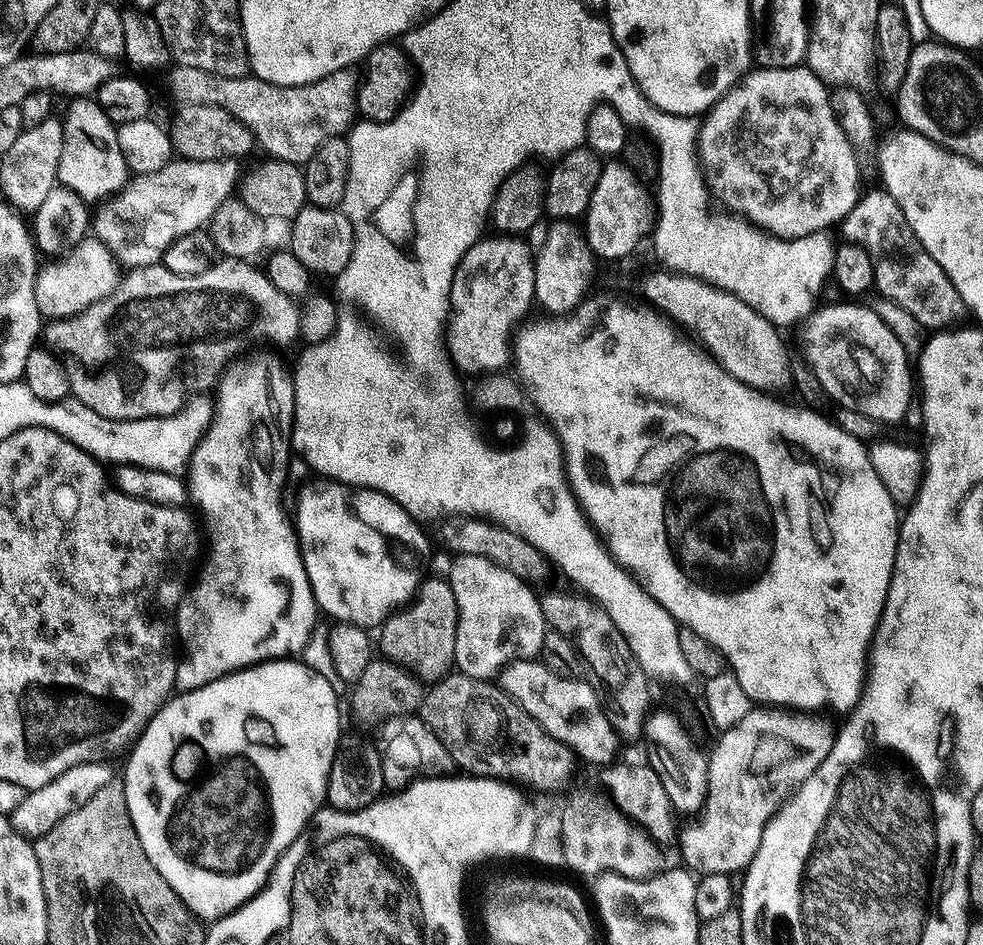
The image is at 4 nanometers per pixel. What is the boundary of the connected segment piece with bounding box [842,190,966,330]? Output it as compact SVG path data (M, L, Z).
M865 191L850 210L850 214L845 216L842 221L843 239L853 244L863 245L868 249L874 257L875 291L878 290L886 299L893 300L902 311L909 312L918 323L932 328L928 330L944 330L949 326L959 325L963 321L960 319L964 315L966 316L966 309L958 290L954 290L954 286L950 282L950 278L946 278L942 266L938 266L938 262L934 262L934 258L930 258L930 254L920 245L916 235L907 226L908 222L903 216L898 202L888 191Z

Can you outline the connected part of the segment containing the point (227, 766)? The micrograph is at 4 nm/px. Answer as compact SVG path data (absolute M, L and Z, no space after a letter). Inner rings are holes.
M299 659L265 660L251 668L231 672L229 676L218 678L198 690L180 692L165 700L132 745L127 753L128 765L124 768L122 779L126 790L126 806L130 810L134 830L138 830L138 838L142 842L142 850L146 850L146 858L154 862L154 870L158 870L158 874L162 874L162 878L170 882L174 894L178 894L178 898L182 898L184 905L201 921L220 920L229 912L241 908L251 896L255 896L268 883L268 877L280 861L280 855L299 838L309 820L325 803L330 766L334 762L336 743L342 735L340 703L334 690L330 690L330 682L326 682L322 674L314 674Z

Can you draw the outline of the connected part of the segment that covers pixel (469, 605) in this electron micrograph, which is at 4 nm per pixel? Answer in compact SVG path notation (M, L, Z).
M478 554L457 555L452 569L446 573L448 584L454 590L454 602L458 602L458 634L454 638L455 667L465 676L479 680L495 677L505 664L513 660L530 660L539 657L542 638L546 631L540 601L533 589L518 579L510 570Z

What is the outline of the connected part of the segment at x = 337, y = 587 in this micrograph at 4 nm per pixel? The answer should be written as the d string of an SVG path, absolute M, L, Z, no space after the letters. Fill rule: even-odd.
M321 479L321 484L308 484L300 492L300 501L296 504L296 516L294 512L294 527L297 537L300 541L300 553L306 566L308 581L312 587L312 593L316 599L316 607L321 613L333 616L333 621L342 624L353 624L359 628L369 630L379 629L394 612L405 607L416 594L417 588L420 587L425 579L424 567L428 564L428 555L432 552L432 544L428 541L428 536L423 532L418 521L408 513L402 505L392 497L388 497L382 492L376 492L370 488L349 487L347 484L336 483L333 479Z

